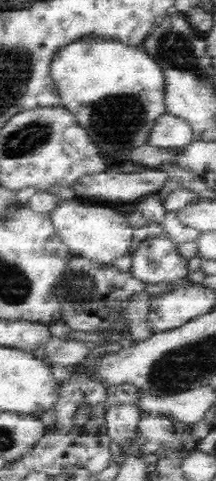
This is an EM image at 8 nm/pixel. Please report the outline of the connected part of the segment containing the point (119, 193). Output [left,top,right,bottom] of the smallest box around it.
[69,167,166,205]

